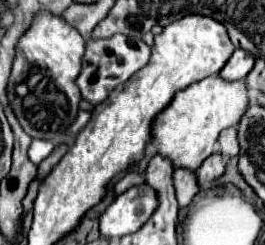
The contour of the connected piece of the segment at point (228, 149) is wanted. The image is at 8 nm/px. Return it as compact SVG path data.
M231 126L231 128L223 130L223 132L219 134L217 144L219 144L219 154L223 154L223 156L237 156L237 152L239 152L239 144L237 144L237 128Z

